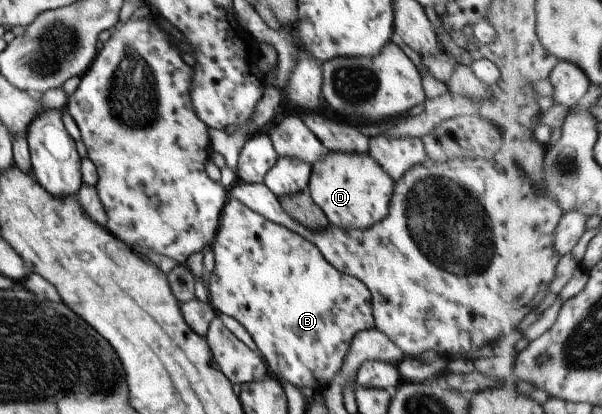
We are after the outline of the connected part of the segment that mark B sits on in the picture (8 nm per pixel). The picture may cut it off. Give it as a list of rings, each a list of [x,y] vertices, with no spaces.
[[[229,198],[221,211],[220,225],[218,226],[214,242],[211,244],[211,249],[214,252],[215,266],[211,276],[209,276],[208,293],[217,314],[227,314],[227,316],[235,318],[237,322],[240,322],[247,329],[257,348],[261,350],[267,369],[269,369],[273,376],[277,376],[276,378],[282,377],[299,388],[309,386],[313,394],[321,394],[331,382],[334,374],[339,372],[352,338],[360,330],[374,327],[370,290],[360,280],[339,272],[332,264],[329,264],[329,261],[325,260],[320,250],[311,241],[293,232],[291,229],[285,228],[282,224],[267,220],[264,216],[257,214],[257,212],[235,199]]]

